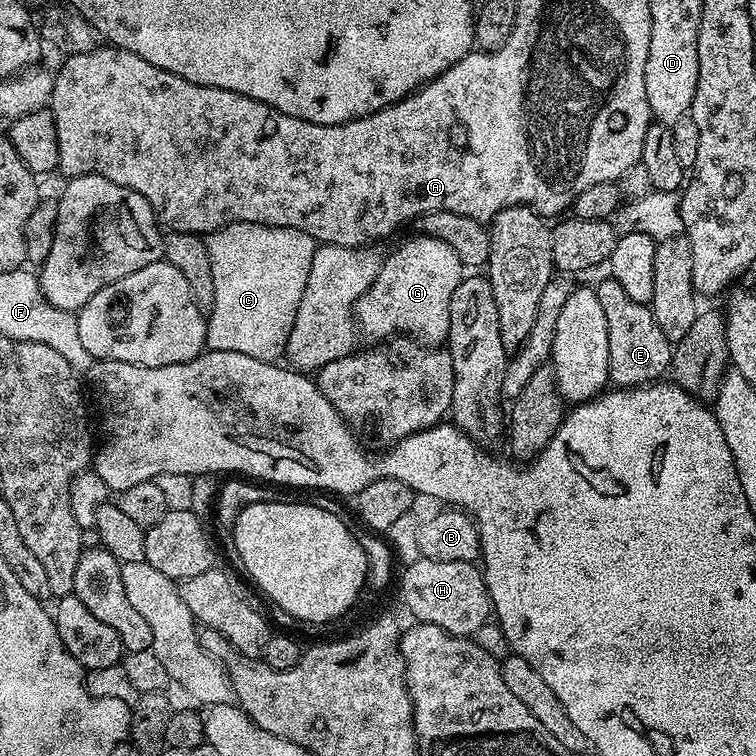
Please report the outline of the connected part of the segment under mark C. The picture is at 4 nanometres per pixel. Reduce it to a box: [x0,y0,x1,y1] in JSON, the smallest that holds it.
[206,224,318,361]

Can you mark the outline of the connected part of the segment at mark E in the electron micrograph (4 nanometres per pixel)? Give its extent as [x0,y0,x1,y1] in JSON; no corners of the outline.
[595,278,673,389]

